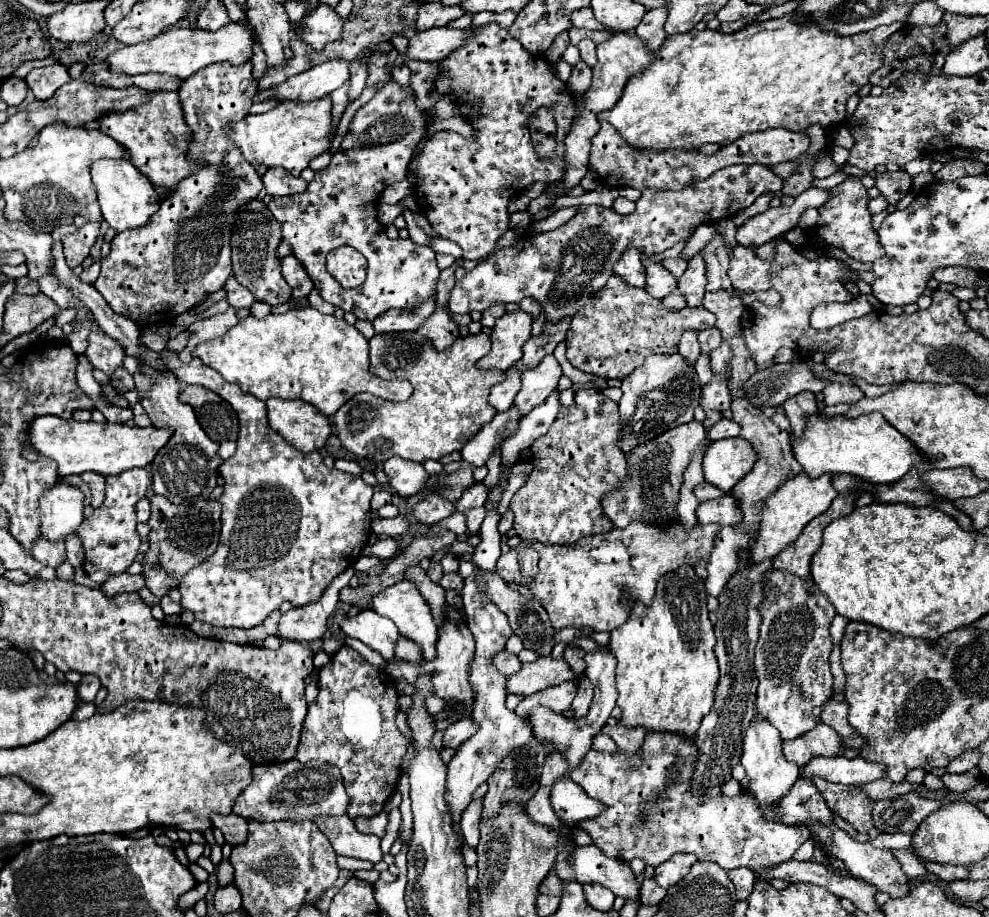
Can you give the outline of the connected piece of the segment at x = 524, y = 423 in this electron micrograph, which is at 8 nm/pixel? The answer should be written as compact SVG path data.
M553 390L553 394L549 394L549 398L543 402L543 406L537 406L531 410L531 414L523 416L519 420L519 428L509 438L505 438L505 442L501 444L501 458L503 458L501 478L503 478L503 482L509 474L509 466L513 466L517 462L519 452L529 448L539 436L543 436L549 430L559 408L561 408L559 392Z

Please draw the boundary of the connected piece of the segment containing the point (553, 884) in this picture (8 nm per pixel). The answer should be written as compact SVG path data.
M549 872L549 876L541 882L541 886L539 886L539 890L541 890L541 894L553 894L553 896L561 896L563 894L563 882L553 874L553 872Z

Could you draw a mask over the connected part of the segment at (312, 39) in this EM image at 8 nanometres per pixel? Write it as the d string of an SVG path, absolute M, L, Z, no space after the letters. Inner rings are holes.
M319 4L309 16L303 18L303 24L305 28L297 32L297 36L301 36L303 42L311 44L313 48L321 50L327 42L341 38L345 20L331 6Z

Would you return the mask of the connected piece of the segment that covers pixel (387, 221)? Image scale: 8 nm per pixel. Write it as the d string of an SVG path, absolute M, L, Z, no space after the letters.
M397 202L397 204L381 204L377 205L377 218L383 226L388 227L394 223L394 220L403 212L403 204Z

